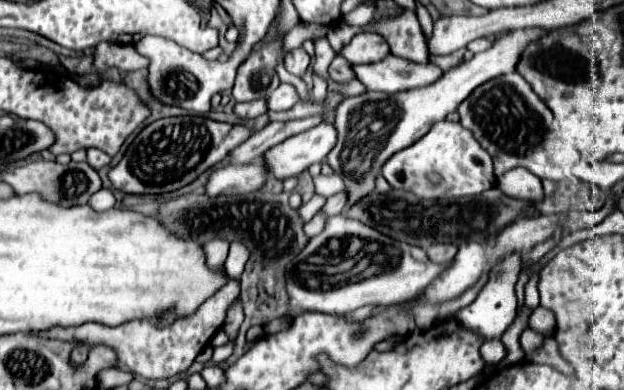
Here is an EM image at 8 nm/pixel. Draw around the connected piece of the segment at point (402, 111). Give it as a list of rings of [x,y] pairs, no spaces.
[[[517,29],[517,31],[511,31],[511,33],[503,35],[503,37],[499,37],[493,43],[491,49],[487,49],[487,51],[483,51],[479,55],[473,55],[471,61],[463,61],[461,65],[449,69],[447,73],[443,73],[443,77],[435,85],[427,85],[423,89],[411,89],[407,93],[401,91],[401,93],[395,93],[395,95],[367,91],[367,93],[363,93],[359,97],[347,97],[347,99],[343,99],[341,105],[337,107],[337,111],[335,111],[335,127],[337,127],[339,137],[337,137],[337,145],[327,155],[327,163],[331,165],[331,169],[335,171],[335,175],[339,175],[343,179],[343,183],[345,183],[345,193],[347,193],[347,201],[349,201],[347,207],[355,205],[355,201],[361,201],[363,197],[367,197],[369,193],[375,191],[375,179],[377,179],[381,167],[385,165],[385,161],[393,153],[397,153],[397,151],[413,145],[417,139],[421,139],[431,129],[433,123],[443,121],[449,113],[457,111],[457,107],[461,105],[461,101],[465,97],[469,97],[473,89],[477,89],[479,85],[491,81],[493,77],[499,77],[499,75],[505,75],[505,73],[515,71],[515,65],[519,61],[519,55],[523,53],[525,45],[531,43],[531,41],[535,41],[535,39],[539,39],[539,37],[543,37],[545,33],[547,31],[543,31],[543,29]]]

